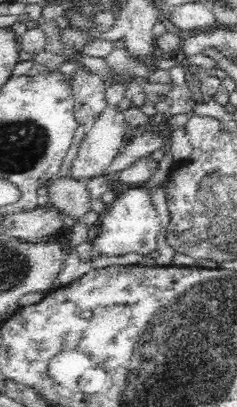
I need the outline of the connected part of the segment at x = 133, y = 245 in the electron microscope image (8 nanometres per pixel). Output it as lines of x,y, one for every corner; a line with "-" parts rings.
143,187
129,189
126,193
118,195
115,201
106,207
101,219
101,231
99,231
99,234
93,234
91,240
92,251
96,255
121,257
121,255
127,255
127,253
140,253
146,256
155,251
161,225
159,214
153,206
151,195
147,189

